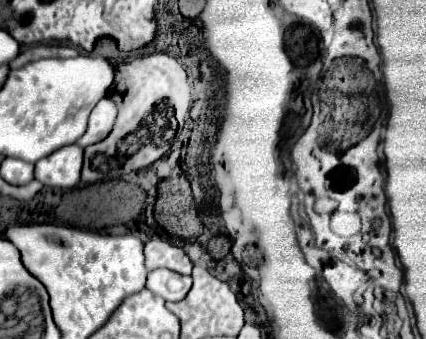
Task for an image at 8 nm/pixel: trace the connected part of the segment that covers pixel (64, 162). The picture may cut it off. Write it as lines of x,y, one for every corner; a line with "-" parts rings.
67,145
47,155
47,159
39,159
35,179
47,187
61,187
63,191
75,189
81,181
81,165
83,149
79,145

